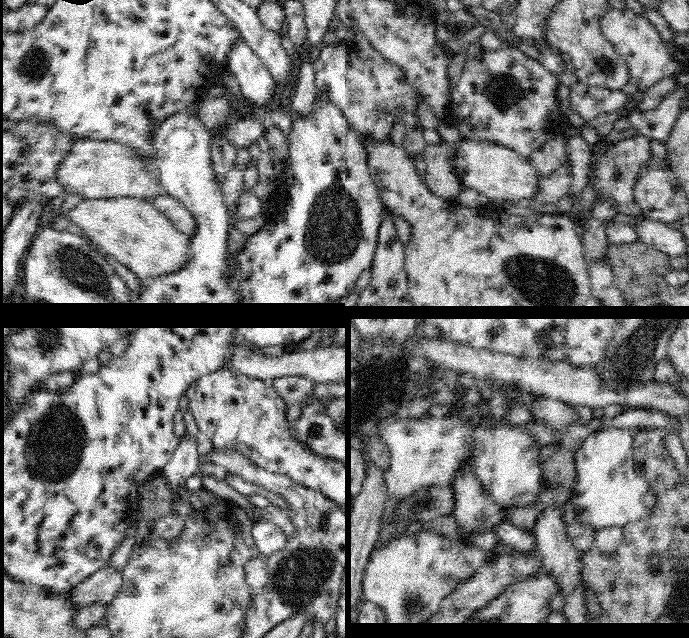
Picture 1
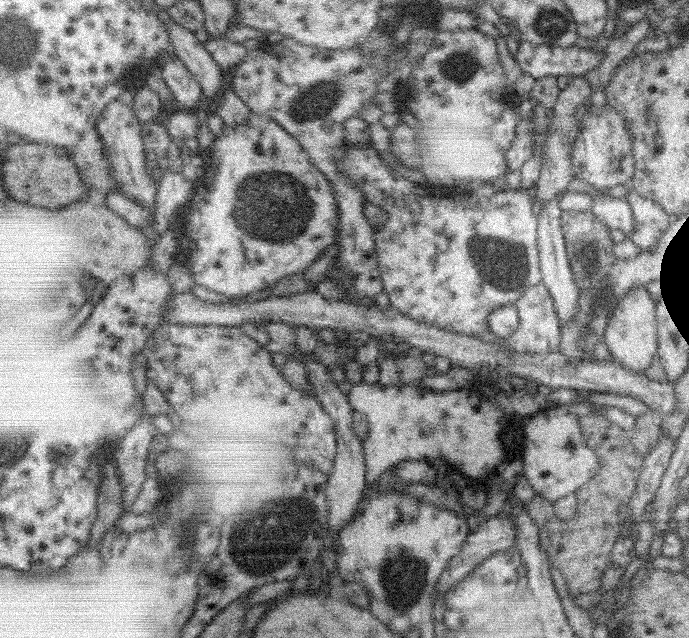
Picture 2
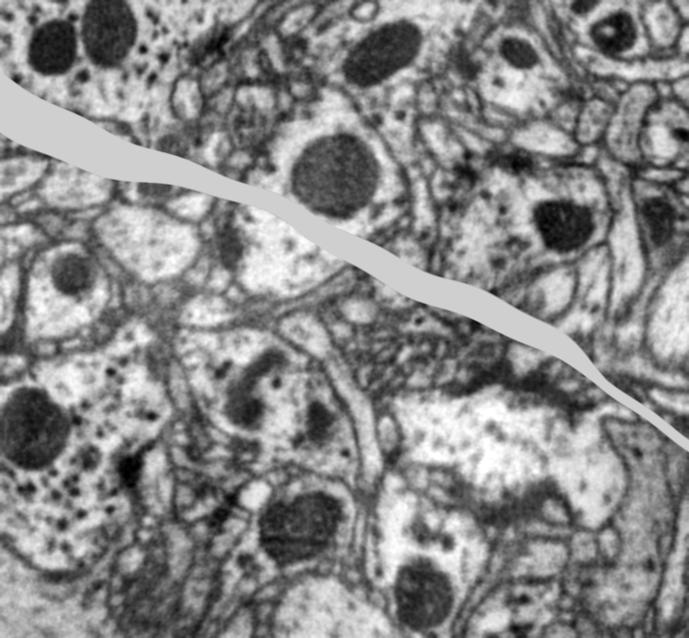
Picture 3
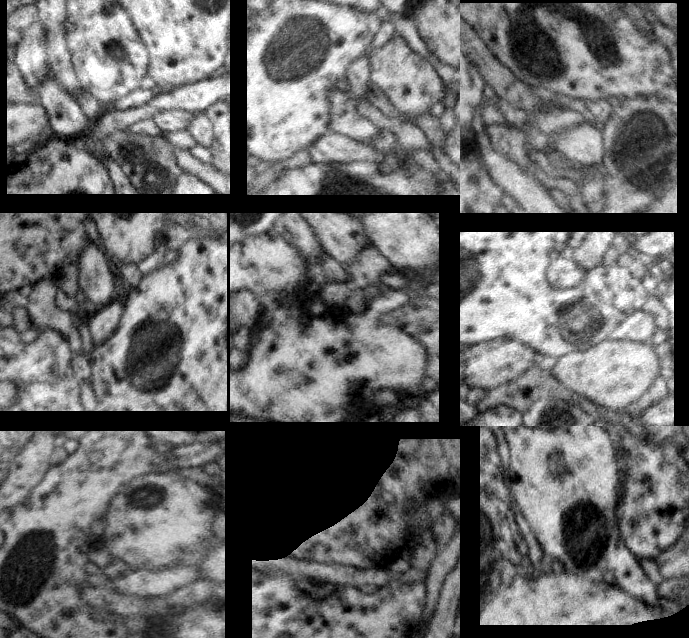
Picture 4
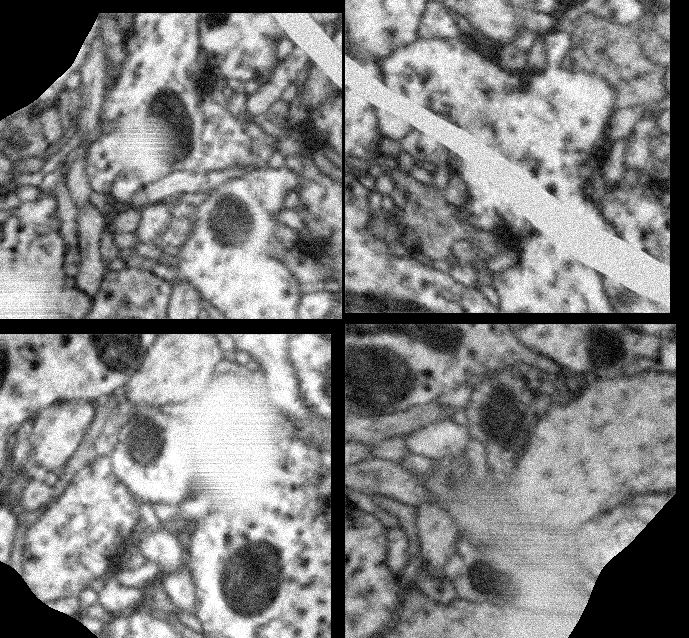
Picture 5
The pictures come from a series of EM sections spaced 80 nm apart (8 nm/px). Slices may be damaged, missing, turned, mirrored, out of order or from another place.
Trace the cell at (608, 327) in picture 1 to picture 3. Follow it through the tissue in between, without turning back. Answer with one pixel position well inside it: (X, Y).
(588, 309)

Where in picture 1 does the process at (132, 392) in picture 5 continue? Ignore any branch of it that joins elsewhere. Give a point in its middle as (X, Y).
(127, 229)

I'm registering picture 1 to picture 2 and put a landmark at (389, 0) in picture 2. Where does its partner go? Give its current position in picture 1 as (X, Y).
(446, 15)

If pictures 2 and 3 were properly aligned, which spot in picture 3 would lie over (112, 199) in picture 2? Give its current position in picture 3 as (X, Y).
(158, 199)

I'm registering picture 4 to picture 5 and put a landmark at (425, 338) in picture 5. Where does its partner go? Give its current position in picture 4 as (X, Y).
(596, 46)

